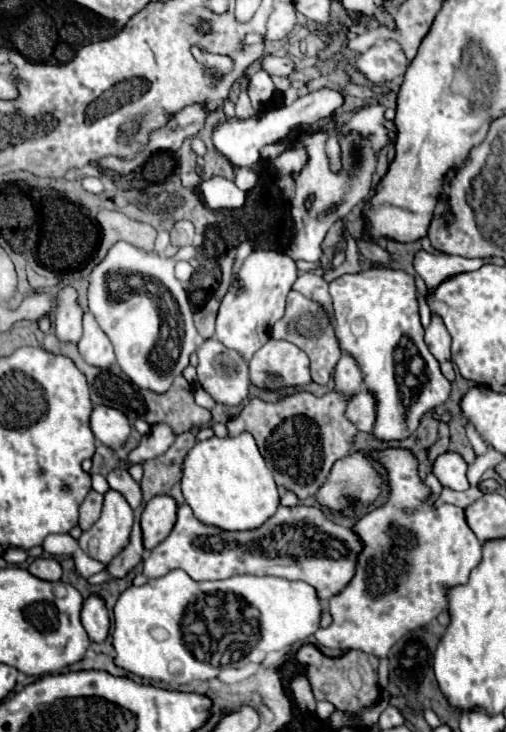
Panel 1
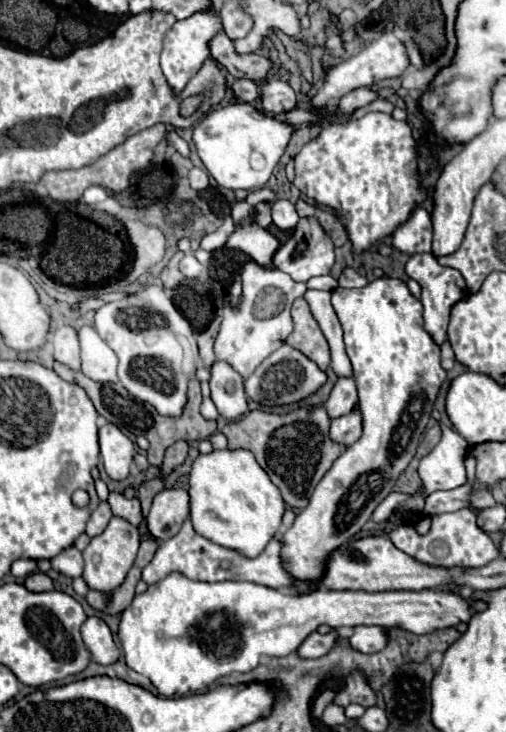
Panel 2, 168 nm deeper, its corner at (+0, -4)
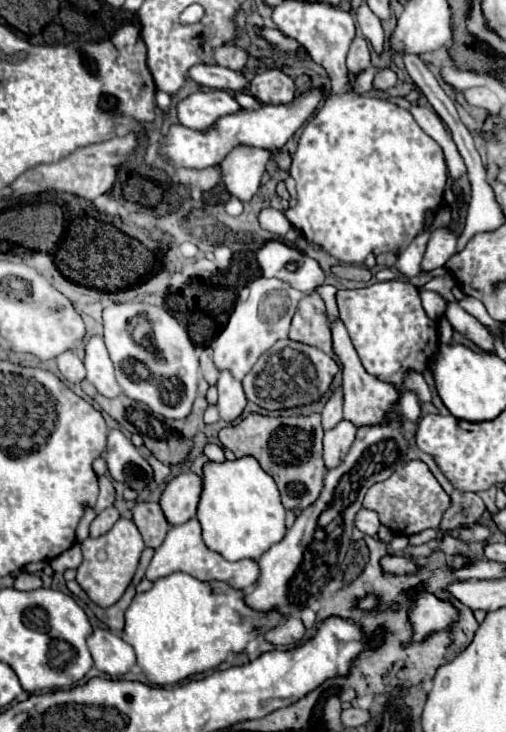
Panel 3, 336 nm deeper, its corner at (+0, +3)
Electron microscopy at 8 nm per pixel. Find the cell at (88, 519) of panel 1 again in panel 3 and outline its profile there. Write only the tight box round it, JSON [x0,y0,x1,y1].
[91,507,119,537]

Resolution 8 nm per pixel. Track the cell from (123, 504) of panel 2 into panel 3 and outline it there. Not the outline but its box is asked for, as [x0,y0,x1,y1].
[133,501,169,549]

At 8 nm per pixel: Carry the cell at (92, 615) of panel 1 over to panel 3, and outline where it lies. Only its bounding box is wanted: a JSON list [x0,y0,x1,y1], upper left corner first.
[87,629,135,677]

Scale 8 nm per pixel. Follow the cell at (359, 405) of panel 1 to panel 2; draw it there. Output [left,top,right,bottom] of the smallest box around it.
[329,412,363,446]

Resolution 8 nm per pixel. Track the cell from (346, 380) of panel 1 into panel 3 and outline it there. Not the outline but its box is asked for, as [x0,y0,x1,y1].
[321,387,343,429]

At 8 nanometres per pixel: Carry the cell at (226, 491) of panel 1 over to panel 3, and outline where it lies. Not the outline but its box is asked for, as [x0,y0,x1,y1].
[197,457,285,561]

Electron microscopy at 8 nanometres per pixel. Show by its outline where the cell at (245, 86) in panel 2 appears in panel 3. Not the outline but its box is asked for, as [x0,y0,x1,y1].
[189,65,249,93]

